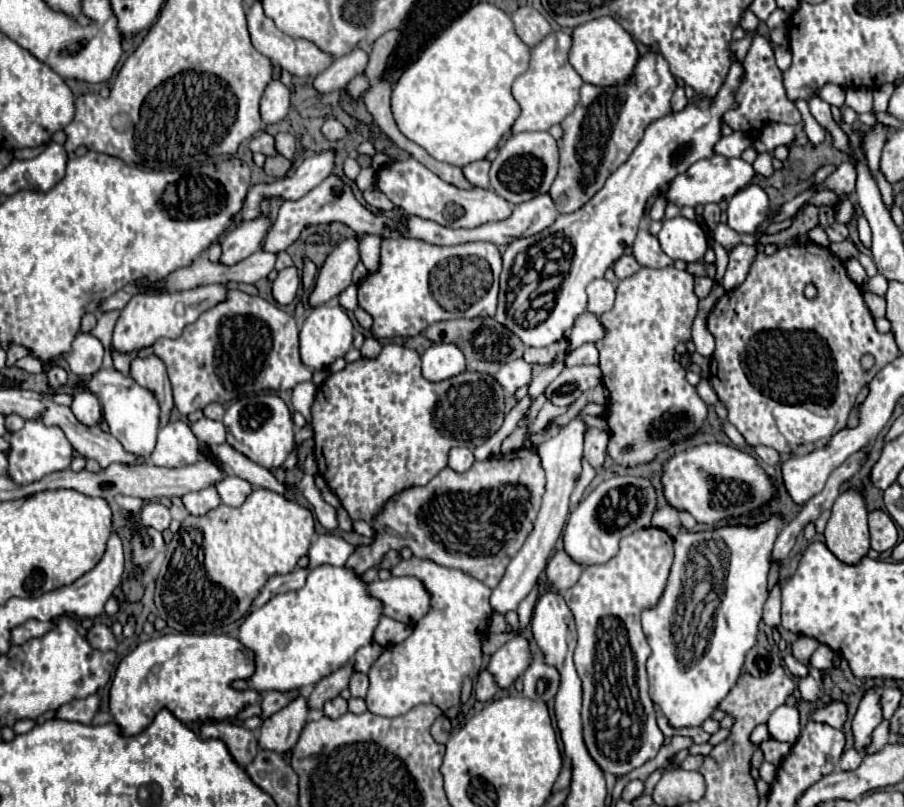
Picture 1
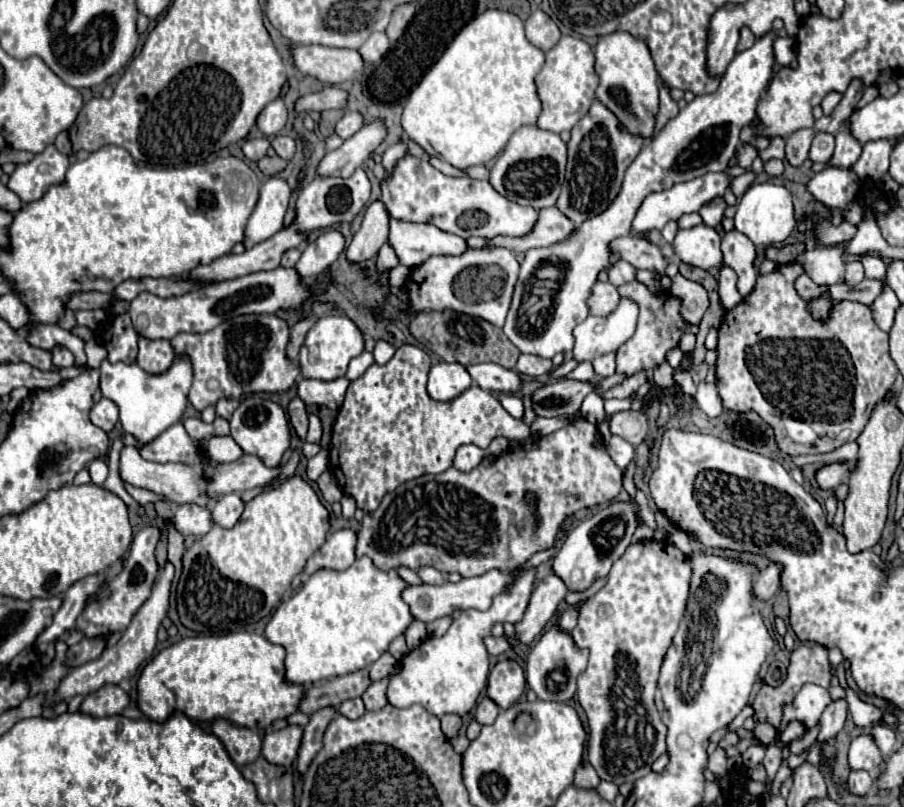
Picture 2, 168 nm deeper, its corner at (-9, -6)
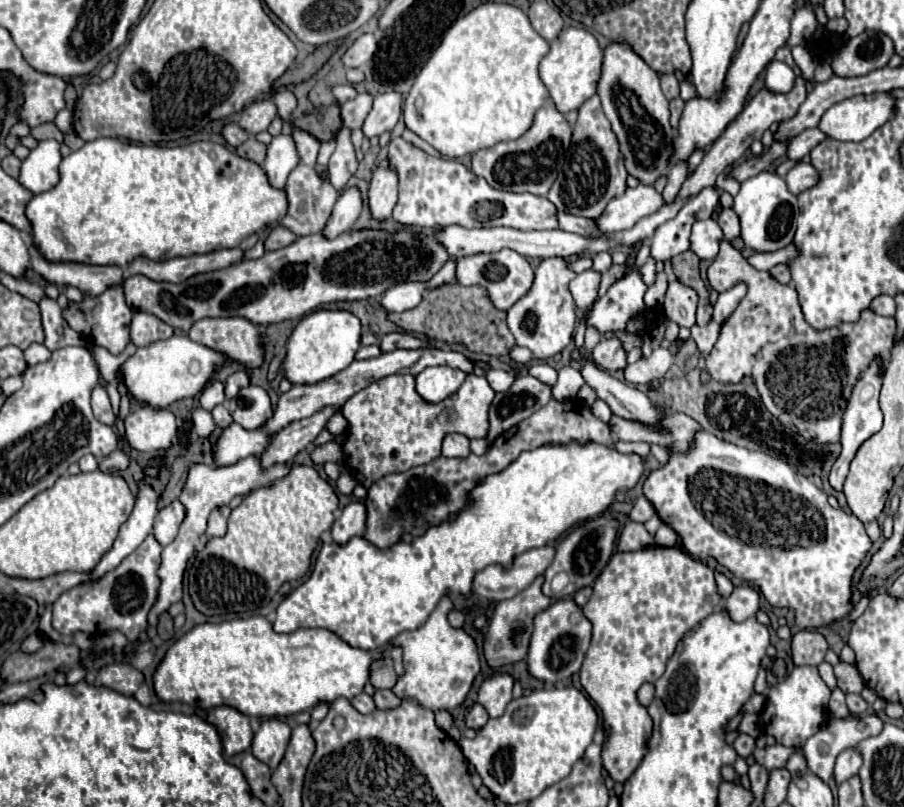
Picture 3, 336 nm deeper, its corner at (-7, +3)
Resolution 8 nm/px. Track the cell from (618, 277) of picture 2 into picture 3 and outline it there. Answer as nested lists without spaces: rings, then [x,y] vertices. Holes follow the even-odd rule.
[[[600,252],[600,254],[596,254],[596,256],[592,258],[592,270],[600,272],[600,274],[606,272],[610,266],[612,266],[612,258],[610,258],[608,252]]]

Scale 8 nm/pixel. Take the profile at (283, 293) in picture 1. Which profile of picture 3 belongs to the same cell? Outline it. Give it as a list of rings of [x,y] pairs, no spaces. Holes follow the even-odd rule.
[[[350,186],[346,188],[336,204],[334,204],[334,210],[332,210],[332,216],[328,218],[328,224],[324,226],[322,234],[326,238],[336,238],[338,234],[350,230],[354,226],[354,222],[358,220],[360,212],[362,212],[362,194],[360,194],[360,188],[358,186]]]

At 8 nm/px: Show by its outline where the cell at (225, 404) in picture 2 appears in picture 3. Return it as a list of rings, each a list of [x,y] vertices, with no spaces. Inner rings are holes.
[[[236,370],[230,376],[226,376],[226,400],[238,394],[240,388],[250,384],[250,372],[248,370]]]

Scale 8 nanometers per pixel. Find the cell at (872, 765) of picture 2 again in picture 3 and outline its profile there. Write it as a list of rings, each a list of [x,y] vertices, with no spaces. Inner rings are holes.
[[[848,748],[844,752],[838,754],[836,758],[836,766],[834,766],[834,780],[836,780],[836,786],[840,786],[842,782],[846,782],[848,778],[856,776],[858,770],[862,766],[862,758],[856,750]]]

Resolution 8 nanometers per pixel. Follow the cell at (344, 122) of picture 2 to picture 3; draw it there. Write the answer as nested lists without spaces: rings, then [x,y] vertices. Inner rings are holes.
[[[362,92],[358,94],[354,100],[346,102],[340,106],[340,112],[342,112],[342,124],[350,130],[356,130],[362,126],[366,114],[370,112],[370,106],[374,102],[374,96],[370,92]]]

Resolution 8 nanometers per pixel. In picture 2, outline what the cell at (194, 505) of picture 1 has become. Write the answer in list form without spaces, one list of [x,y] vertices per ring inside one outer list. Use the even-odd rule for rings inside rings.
[[[184,503],[174,511],[176,529],[182,535],[202,537],[212,529],[212,511],[210,507],[200,507],[196,503]]]

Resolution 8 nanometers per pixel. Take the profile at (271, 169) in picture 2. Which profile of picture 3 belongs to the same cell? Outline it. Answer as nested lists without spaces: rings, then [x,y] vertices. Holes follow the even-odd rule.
[[[250,136],[242,146],[236,148],[236,154],[242,156],[242,158],[250,158],[250,160],[262,164],[264,158],[266,158],[266,146],[260,144],[254,136]]]

